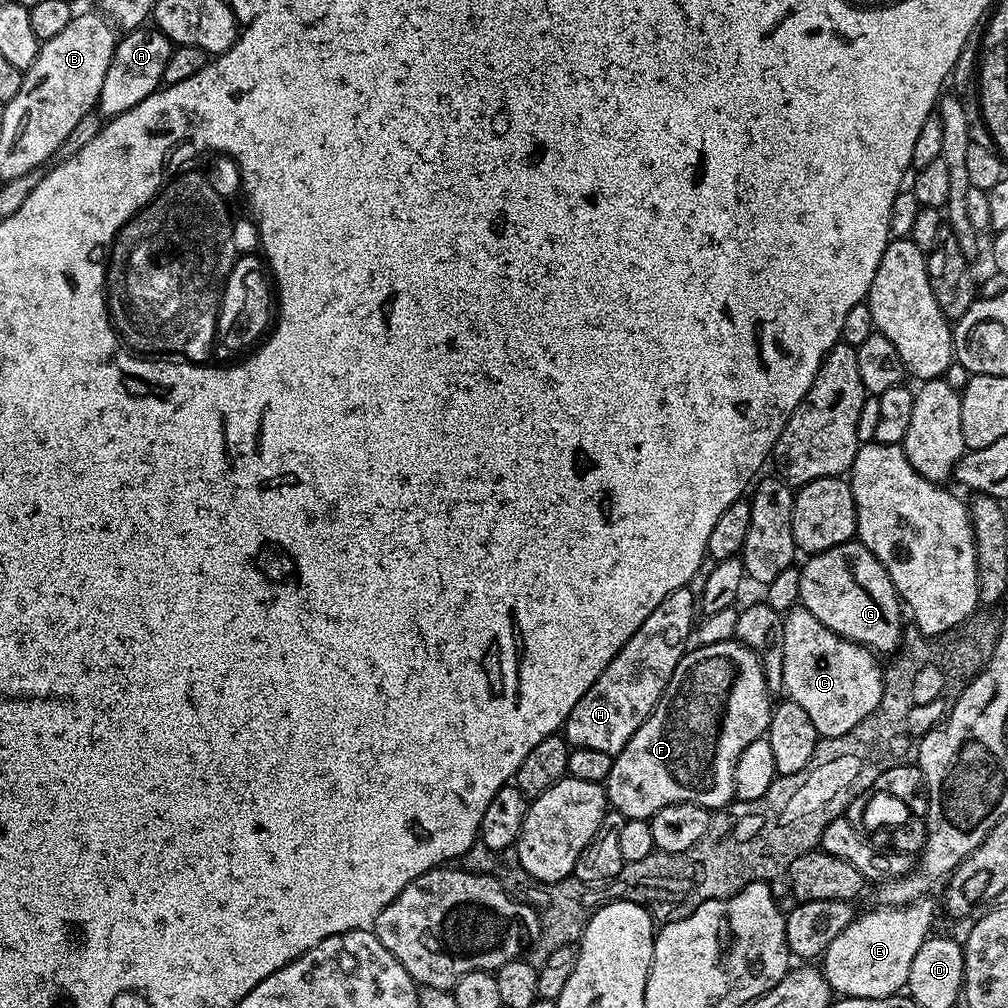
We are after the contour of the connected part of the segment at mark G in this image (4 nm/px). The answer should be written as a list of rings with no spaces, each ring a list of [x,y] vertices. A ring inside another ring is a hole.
[[[851,539],[830,550],[813,552],[805,560],[808,561],[799,565],[799,603],[810,610],[822,626],[877,654],[892,652],[899,646],[900,631],[904,628],[900,621],[901,598],[882,562],[878,562],[864,544]]]

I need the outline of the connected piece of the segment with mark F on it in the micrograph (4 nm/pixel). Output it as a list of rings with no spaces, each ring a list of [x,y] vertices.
[[[735,638],[717,644],[702,644],[693,647],[693,649],[693,652],[692,649],[685,651],[684,657],[678,662],[678,666],[674,666],[674,674],[670,678],[670,682],[664,687],[664,692],[660,695],[656,708],[644,719],[642,726],[632,735],[630,742],[626,742],[626,746],[615,756],[610,766],[610,774],[606,781],[608,802],[615,811],[620,812],[627,819],[649,821],[658,810],[662,810],[662,806],[670,806],[678,802],[701,804],[709,810],[719,810],[725,805],[731,804],[736,794],[734,790],[734,766],[738,766],[738,758],[742,758],[742,750],[746,750],[746,746],[750,746],[750,742],[761,739],[767,733],[774,700],[768,691],[768,683],[764,677],[764,668],[760,664],[759,656]]]

